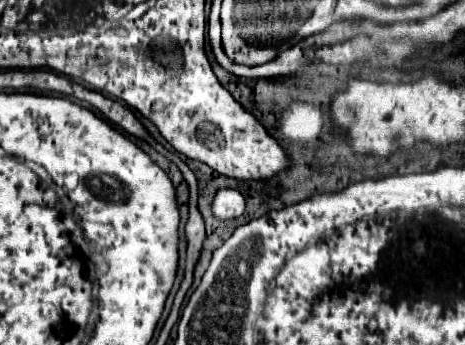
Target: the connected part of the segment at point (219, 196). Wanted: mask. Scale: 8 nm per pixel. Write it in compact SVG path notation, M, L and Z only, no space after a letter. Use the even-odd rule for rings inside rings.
M231 188L217 190L215 196L213 196L211 212L213 212L213 216L215 216L217 220L221 220L221 222L239 218L239 216L245 212L245 198L241 196L241 192L231 190Z

